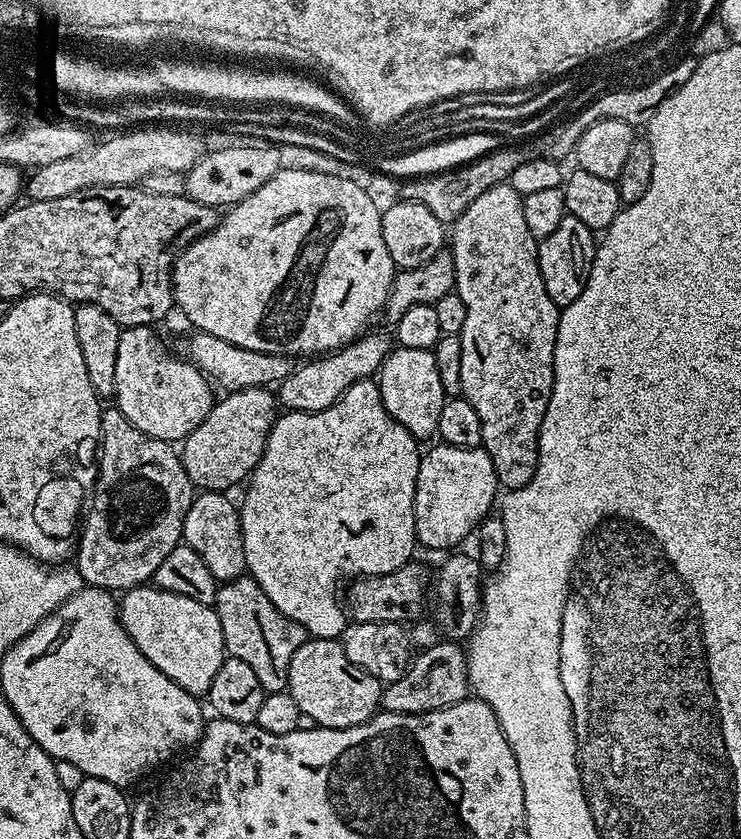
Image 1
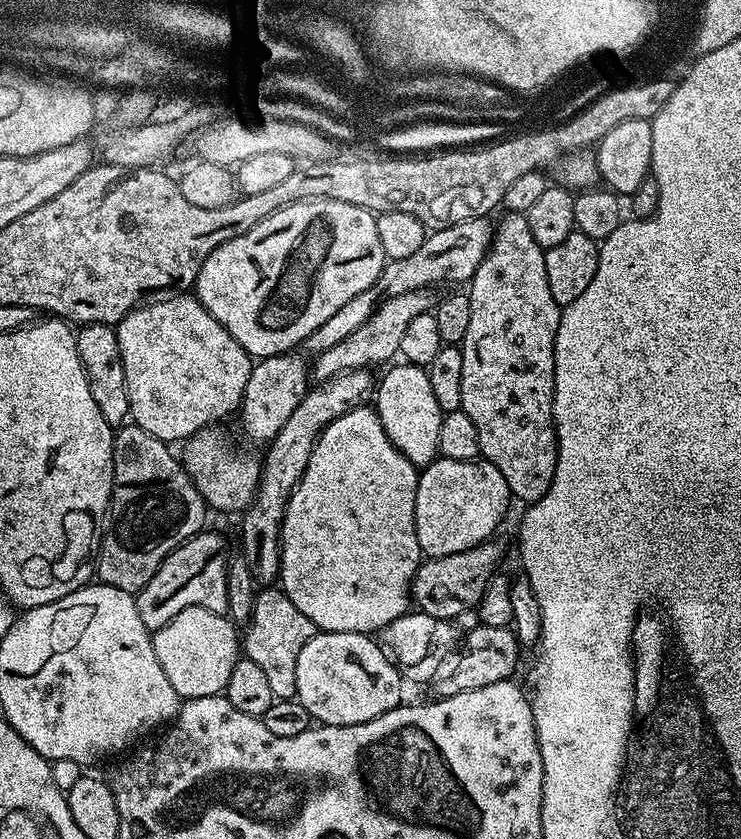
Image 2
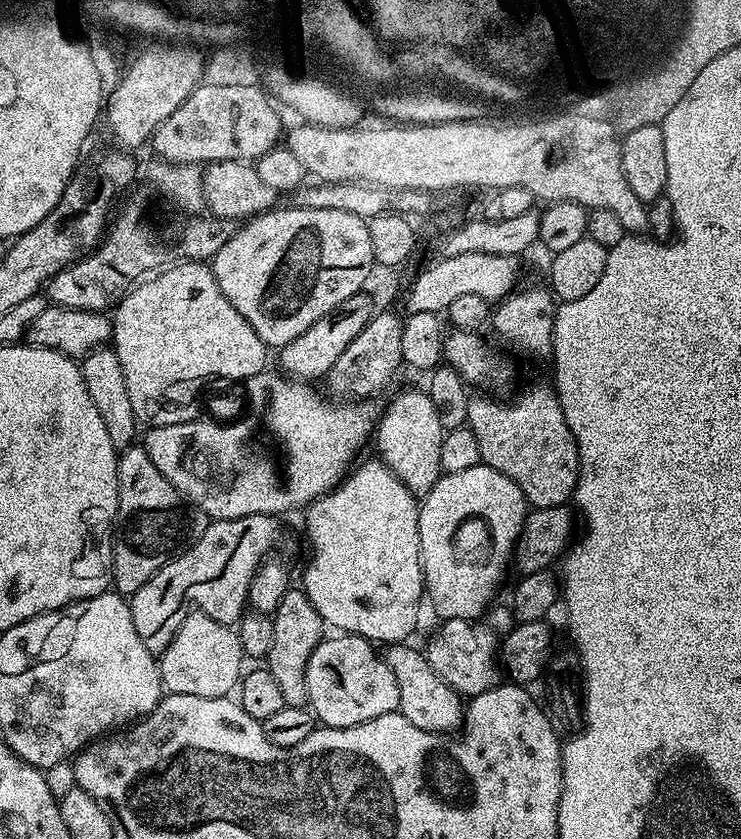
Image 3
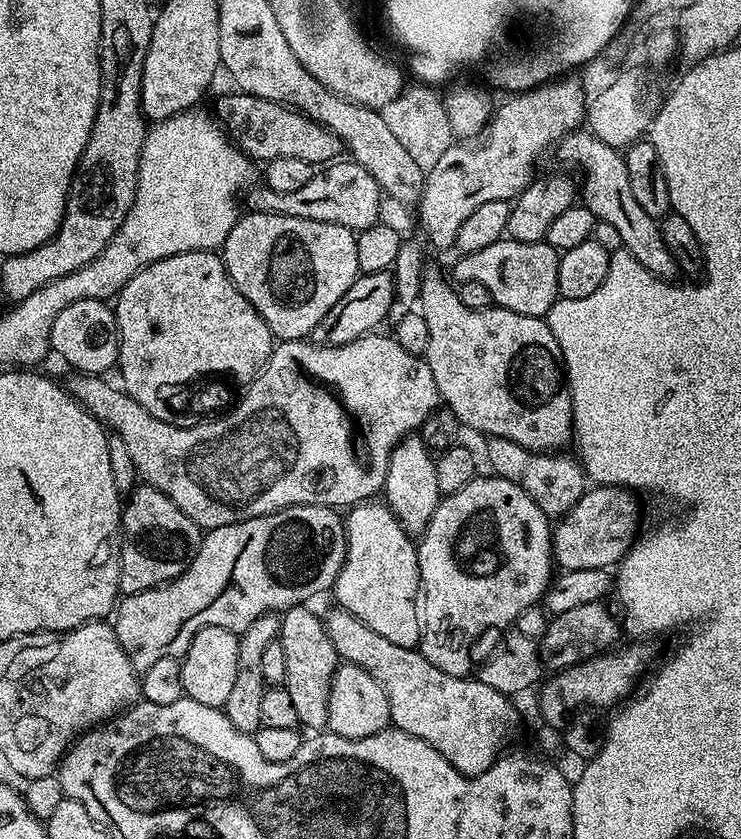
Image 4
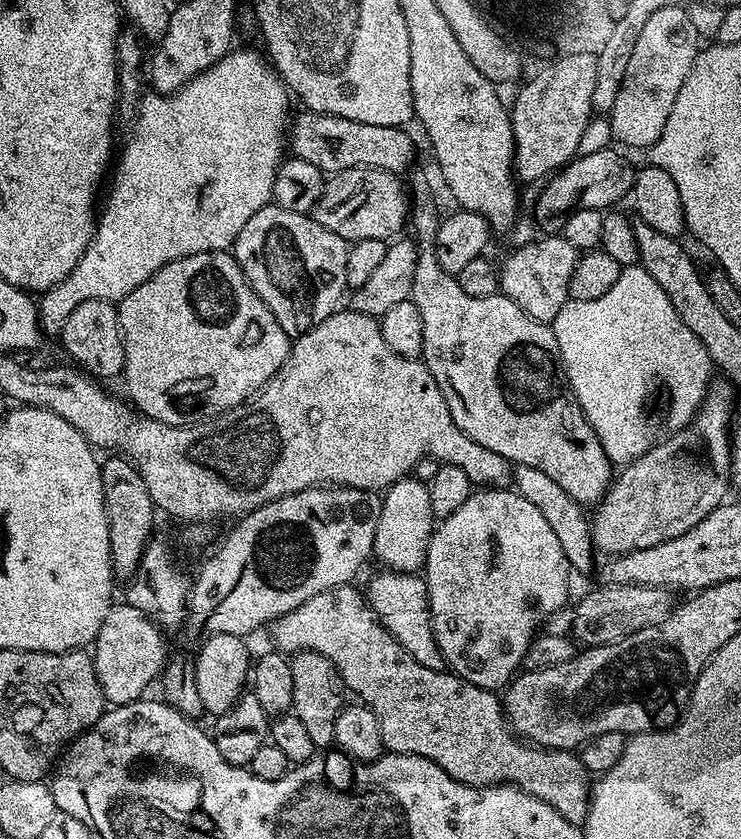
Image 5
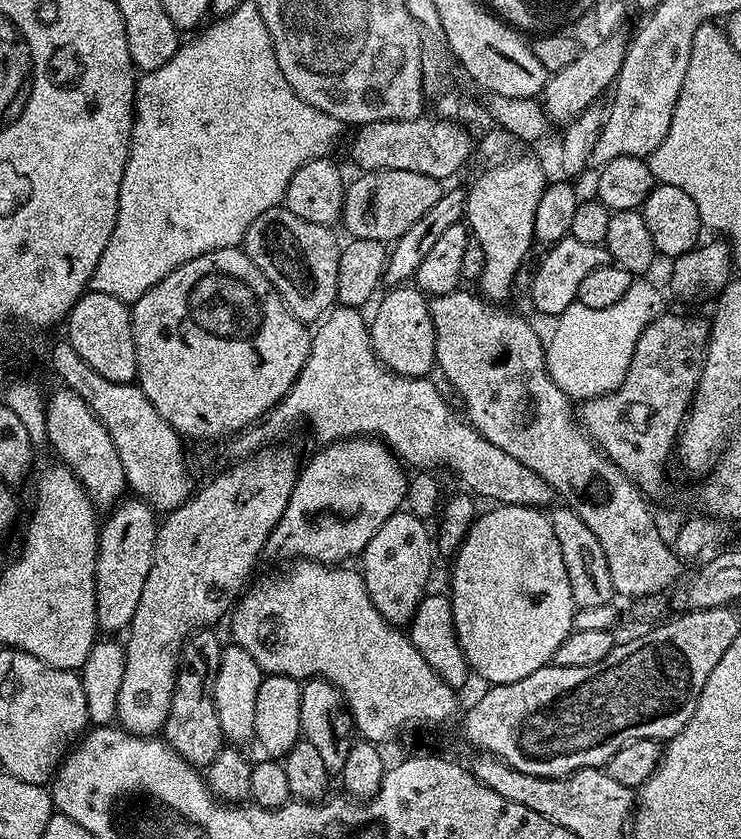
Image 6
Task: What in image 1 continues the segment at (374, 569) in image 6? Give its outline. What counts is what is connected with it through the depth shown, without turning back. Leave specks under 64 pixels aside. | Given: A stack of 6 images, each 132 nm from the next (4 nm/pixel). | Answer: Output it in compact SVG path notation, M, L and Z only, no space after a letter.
M393 347L378 373L378 383L384 409L396 419L410 434L417 438L437 435L438 418L446 399L442 378L438 378L438 362L433 349L410 350Z

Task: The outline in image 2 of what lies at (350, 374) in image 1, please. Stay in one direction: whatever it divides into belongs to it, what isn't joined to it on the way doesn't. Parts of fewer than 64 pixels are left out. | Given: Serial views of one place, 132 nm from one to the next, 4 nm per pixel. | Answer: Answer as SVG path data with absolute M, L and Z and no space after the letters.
M425 290L398 294L391 296L386 302L382 302L378 306L378 310L374 310L374 314L370 314L370 318L366 318L366 322L362 322L362 326L358 326L358 330L354 330L354 334L350 334L337 345L330 346L330 350L326 350L311 361L311 379L323 382L343 372L353 372L359 368L372 370L375 369L375 364L385 363L384 365L387 365L393 359L391 356L395 357L400 351L402 334L406 331L410 318L418 318L418 314L429 311L433 307L434 296L432 295L431 291Z

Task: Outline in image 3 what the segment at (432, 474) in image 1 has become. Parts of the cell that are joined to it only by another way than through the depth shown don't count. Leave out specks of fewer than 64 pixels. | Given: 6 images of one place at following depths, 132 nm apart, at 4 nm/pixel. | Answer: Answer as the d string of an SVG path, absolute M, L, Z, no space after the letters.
M481 462L478 466L470 466L470 470L458 470L458 474L441 474L419 505L420 569L424 575L427 603L429 600L436 607L441 621L454 618L479 621L488 603L495 598L504 580L504 571L510 568L516 540L524 529L524 517L530 511L524 492L518 490L518 486L514 486L506 474L498 474L498 470Z

